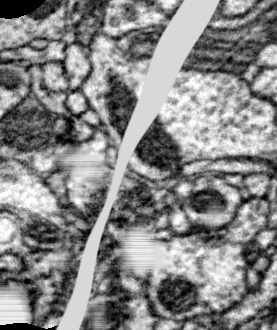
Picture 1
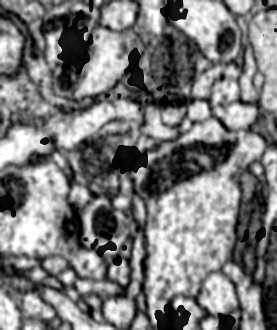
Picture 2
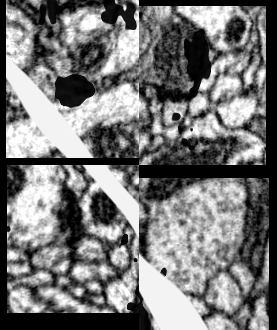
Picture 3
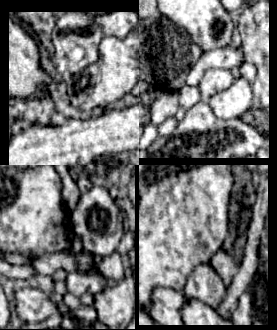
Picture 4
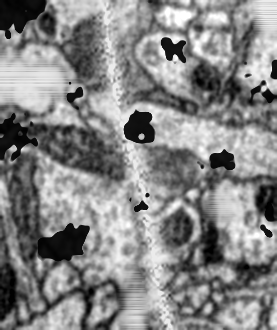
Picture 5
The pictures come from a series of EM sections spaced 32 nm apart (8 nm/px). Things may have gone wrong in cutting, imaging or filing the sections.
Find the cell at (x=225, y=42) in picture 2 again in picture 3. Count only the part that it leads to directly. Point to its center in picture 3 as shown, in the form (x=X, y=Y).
(x=218, y=13)

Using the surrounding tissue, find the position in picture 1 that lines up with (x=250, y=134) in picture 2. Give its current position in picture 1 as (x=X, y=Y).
(x=90, y=47)

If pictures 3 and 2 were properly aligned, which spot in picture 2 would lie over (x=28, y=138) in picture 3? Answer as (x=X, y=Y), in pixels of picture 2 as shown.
(x=33, y=138)

